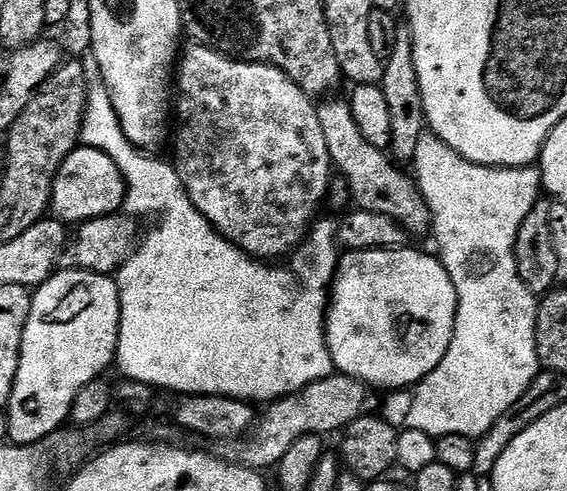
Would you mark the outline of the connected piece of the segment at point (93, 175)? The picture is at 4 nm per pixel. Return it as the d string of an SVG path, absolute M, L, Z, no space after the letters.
M82 144L61 164L51 193L50 213L64 224L82 224L107 214L117 214L127 201L127 185L115 161L105 152Z

